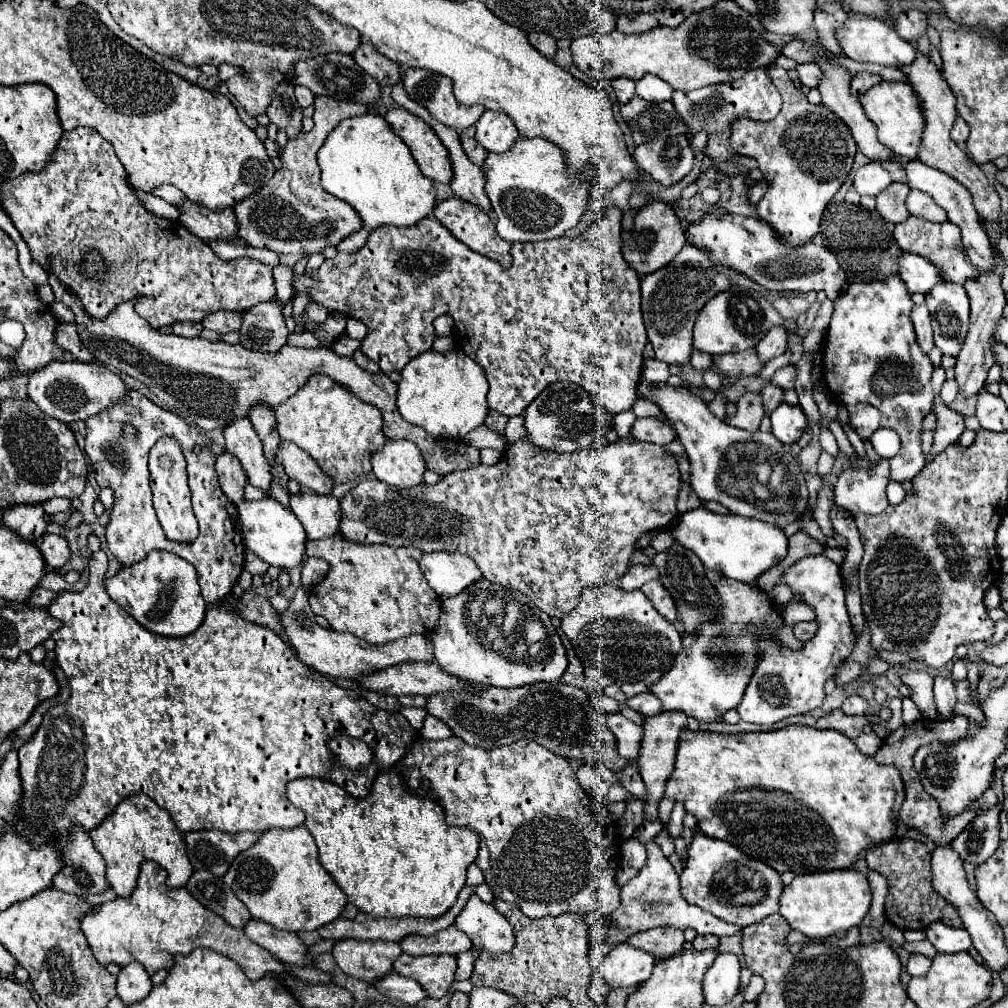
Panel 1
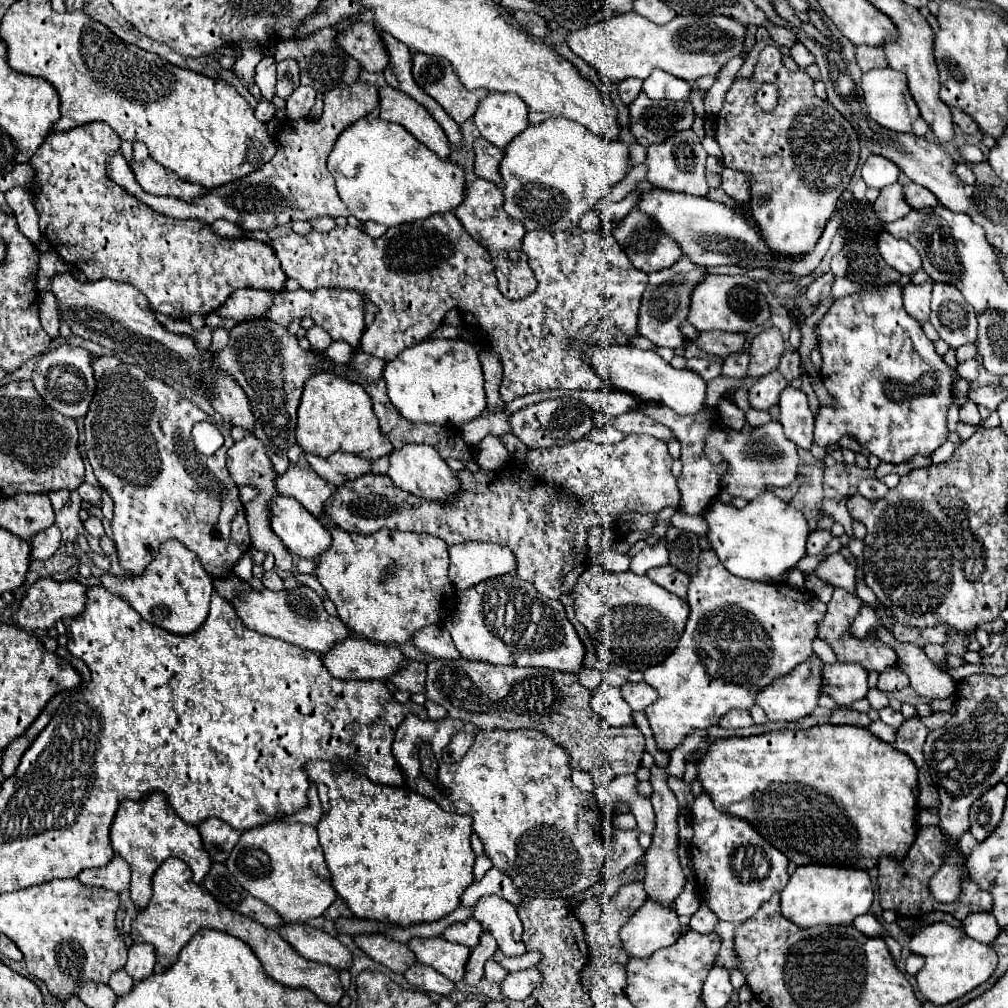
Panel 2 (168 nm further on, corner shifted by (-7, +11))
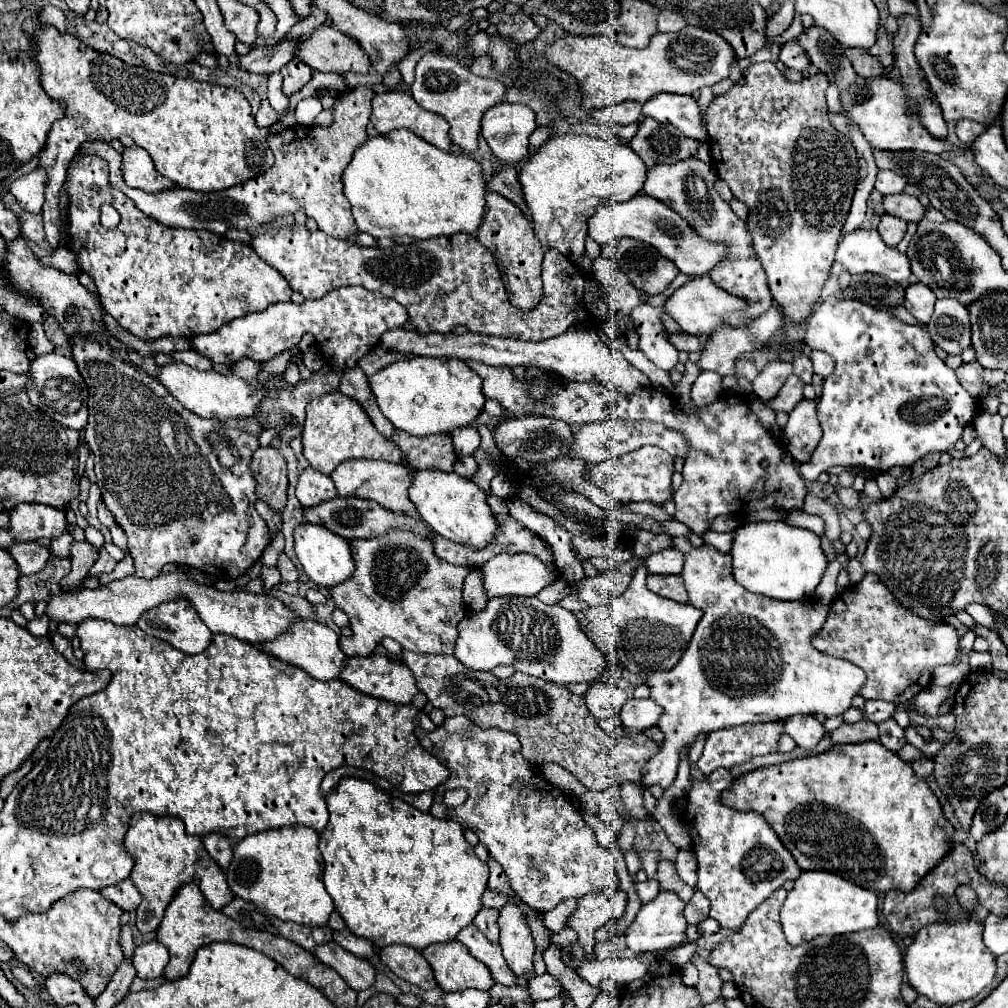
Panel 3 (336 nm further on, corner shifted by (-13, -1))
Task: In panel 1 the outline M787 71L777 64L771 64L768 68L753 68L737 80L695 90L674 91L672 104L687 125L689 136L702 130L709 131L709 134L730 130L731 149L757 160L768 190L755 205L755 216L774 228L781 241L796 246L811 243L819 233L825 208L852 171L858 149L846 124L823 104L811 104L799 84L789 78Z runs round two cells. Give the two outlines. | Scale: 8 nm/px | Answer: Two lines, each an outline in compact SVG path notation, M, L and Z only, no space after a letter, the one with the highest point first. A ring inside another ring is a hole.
M771 64L770 67L766 68L771 83L777 88L782 98L782 108L779 115L770 121L745 117L736 119L729 129L729 146L734 152L757 160L761 175L767 181L767 193L755 205L755 216L774 228L781 241L796 246L811 243L819 233L825 208L852 171L853 159L858 149L846 124L831 110L827 110L823 104L811 104L799 84L789 78L787 71L777 64Z
M753 68L737 80L704 86L704 88L695 90L674 91L672 104L675 105L676 112L680 114L680 119L683 119L687 125L689 136L692 136L702 130L709 131L709 134L720 134L722 131L729 130L731 124L734 124L734 121L740 117L762 121L774 120L781 111L782 98L777 88L771 83L766 68Z

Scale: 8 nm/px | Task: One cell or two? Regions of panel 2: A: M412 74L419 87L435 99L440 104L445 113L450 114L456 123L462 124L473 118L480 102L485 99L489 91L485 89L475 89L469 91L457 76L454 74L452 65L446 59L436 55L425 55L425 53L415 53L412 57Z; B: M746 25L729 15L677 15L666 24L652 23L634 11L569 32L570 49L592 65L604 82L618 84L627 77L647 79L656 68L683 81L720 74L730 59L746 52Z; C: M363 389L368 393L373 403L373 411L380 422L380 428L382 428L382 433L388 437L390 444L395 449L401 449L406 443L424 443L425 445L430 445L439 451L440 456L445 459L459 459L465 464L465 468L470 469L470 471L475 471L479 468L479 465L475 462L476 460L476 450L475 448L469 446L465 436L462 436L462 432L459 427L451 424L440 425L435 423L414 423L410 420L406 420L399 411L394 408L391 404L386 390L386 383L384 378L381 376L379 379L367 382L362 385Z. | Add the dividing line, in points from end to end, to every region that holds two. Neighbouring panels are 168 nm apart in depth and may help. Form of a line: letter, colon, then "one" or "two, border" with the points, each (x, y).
A: one
B: one
C: one

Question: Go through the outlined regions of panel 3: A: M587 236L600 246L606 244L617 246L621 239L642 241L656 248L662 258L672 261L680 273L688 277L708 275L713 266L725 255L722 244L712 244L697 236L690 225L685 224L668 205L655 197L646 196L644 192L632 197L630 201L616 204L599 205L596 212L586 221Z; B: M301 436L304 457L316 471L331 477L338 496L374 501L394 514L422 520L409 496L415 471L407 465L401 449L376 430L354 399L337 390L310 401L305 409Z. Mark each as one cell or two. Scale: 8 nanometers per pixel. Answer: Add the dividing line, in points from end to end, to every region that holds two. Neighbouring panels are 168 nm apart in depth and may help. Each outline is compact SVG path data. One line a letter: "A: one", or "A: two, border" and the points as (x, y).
A: one
B: two, border (404, 460), (392, 462), (384, 459), (348, 458), (330, 475)

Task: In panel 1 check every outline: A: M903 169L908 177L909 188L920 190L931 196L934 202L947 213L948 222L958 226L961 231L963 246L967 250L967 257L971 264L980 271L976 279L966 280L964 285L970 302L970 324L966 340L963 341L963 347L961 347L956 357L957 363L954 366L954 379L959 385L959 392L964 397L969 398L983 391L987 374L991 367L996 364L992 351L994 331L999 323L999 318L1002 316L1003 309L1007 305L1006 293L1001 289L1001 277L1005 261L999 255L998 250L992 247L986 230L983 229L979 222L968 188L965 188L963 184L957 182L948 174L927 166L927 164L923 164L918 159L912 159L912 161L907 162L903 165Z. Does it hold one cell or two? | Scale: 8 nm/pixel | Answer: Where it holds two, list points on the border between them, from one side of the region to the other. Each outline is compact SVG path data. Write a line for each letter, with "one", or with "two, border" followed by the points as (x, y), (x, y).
A: two, border (994, 248), (994, 267), (991, 270), (980, 271)

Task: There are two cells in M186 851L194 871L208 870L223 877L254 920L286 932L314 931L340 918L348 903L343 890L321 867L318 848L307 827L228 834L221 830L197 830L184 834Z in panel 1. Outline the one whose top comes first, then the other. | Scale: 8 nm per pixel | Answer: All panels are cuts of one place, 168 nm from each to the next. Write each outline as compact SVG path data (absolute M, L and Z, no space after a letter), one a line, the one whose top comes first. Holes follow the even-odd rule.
M304 825L295 829L272 829L262 833L256 844L233 860L223 880L226 886L235 892L244 907L247 907L252 919L271 924L286 932L318 931L321 926L340 918L348 903L343 890L335 884L327 870L321 867L315 840Z
M197 830L184 834L186 851L194 871L208 870L224 877L233 860L244 850L256 844L261 832L228 834L221 830Z

